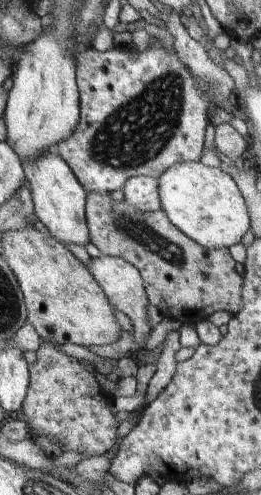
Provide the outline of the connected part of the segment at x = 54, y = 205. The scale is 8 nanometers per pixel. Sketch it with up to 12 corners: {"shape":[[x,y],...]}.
{"shape":[[52,149],[23,160],[37,221],[64,245],[90,242],[86,192]]}

